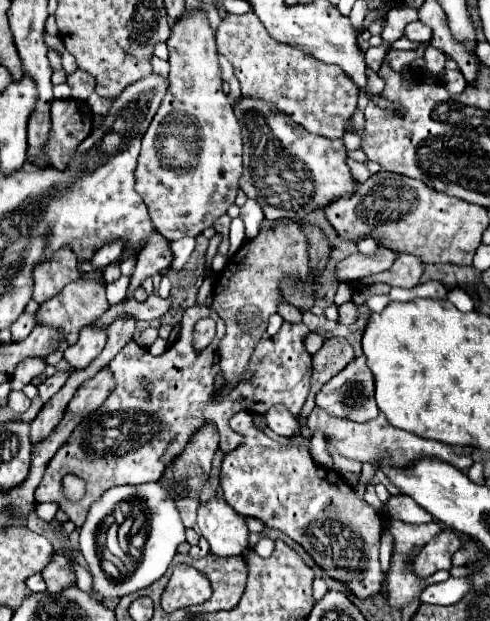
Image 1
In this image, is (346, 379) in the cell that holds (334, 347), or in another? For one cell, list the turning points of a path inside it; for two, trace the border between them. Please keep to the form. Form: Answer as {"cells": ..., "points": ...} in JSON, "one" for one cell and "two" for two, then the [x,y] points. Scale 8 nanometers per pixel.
{"cells":"two","points":[[316,407],[316,393],[337,372],[344,370],[345,366],[348,366],[349,362],[352,362],[356,357]]}

